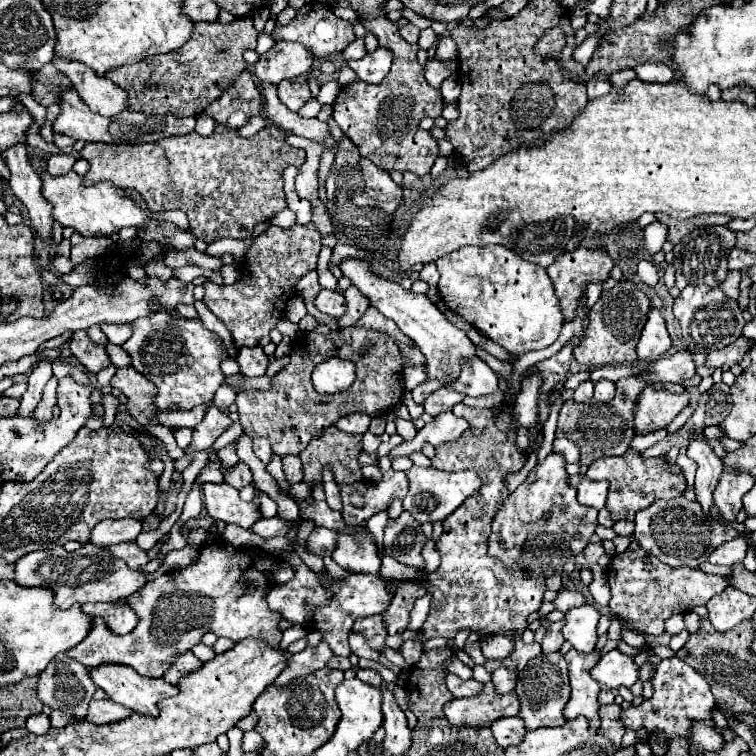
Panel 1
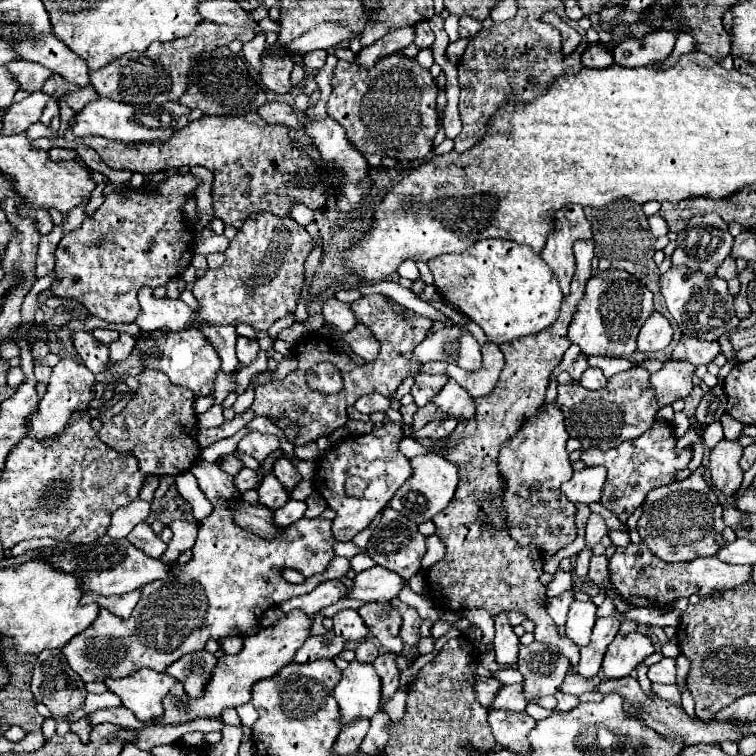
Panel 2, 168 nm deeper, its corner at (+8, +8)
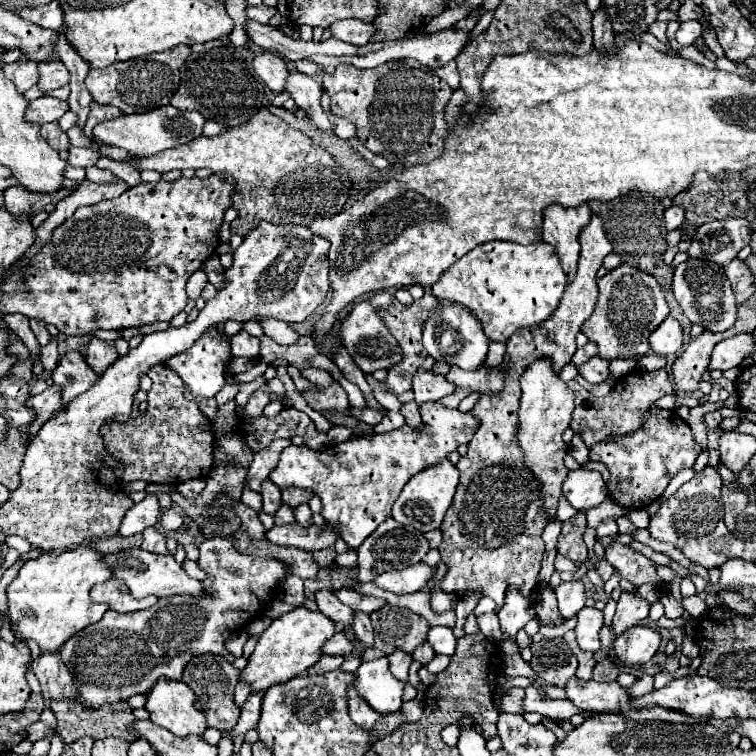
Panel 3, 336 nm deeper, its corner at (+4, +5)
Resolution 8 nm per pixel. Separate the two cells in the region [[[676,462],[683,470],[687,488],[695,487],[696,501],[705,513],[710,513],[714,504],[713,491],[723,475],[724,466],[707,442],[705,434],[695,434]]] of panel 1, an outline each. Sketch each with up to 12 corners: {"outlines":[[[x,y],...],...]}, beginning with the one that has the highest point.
{"outlines":[[[701,432],[684,452],[697,464],[696,501],[705,513],[723,475],[723,462]],[[684,451],[678,455],[676,462],[681,466],[687,482],[687,488],[693,487],[696,462]]]}

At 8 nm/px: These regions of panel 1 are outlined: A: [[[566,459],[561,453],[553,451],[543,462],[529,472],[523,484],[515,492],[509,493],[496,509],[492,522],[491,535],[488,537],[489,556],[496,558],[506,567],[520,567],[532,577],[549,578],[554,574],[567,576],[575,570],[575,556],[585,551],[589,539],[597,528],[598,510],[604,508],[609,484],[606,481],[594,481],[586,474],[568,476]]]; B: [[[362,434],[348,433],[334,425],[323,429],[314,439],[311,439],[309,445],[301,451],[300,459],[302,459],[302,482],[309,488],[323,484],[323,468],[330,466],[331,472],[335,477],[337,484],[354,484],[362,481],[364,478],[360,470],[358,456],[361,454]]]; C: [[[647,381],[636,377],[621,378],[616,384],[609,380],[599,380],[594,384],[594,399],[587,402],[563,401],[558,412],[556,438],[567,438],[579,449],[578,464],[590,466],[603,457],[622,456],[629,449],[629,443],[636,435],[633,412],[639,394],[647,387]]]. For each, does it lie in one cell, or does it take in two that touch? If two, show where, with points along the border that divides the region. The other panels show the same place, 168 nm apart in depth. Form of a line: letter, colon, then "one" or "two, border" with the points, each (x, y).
A: two, border (568, 476), (567, 481), (576, 490), (578, 499), (585, 505), (591, 505), (597, 510)
B: one
C: two, border (616, 384), (614, 395), (608, 401), (593, 399)

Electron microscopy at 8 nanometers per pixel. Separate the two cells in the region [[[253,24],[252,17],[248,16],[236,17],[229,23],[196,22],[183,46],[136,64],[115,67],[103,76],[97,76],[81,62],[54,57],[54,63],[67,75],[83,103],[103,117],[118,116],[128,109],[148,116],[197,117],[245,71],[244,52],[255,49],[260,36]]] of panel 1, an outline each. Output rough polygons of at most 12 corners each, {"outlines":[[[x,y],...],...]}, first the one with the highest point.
{"outlines":[[[252,17],[196,22],[107,71],[129,109],[197,117],[245,71]],[[54,57],[83,103],[112,117],[129,109],[128,91],[81,62]]]}

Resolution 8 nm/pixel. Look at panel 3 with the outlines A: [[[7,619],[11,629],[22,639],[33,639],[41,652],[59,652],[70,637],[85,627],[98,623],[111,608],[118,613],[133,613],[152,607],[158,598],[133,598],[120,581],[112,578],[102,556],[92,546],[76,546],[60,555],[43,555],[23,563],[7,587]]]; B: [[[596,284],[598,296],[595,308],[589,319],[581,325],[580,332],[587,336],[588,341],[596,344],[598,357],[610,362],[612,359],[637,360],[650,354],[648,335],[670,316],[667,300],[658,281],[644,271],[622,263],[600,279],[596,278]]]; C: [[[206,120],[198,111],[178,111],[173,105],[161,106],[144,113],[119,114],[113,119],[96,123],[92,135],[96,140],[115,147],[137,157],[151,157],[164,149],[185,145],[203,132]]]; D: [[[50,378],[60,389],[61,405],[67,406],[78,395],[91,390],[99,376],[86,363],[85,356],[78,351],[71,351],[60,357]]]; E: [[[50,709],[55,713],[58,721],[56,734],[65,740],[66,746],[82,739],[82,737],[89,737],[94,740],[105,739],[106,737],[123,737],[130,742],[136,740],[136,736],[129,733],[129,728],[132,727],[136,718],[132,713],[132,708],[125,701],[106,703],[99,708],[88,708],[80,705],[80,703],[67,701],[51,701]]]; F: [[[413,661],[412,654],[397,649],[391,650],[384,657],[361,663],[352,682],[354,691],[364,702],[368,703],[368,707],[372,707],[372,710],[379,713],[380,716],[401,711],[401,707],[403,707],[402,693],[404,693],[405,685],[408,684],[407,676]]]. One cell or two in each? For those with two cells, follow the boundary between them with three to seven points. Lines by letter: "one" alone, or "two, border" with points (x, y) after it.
A: two, border (112, 578), (95, 584), (89, 592), (89, 597), (96, 603), (104, 603), (110, 607)
B: one
C: one
D: one
E: one
F: two, border (386, 656), (390, 672), (405, 684)

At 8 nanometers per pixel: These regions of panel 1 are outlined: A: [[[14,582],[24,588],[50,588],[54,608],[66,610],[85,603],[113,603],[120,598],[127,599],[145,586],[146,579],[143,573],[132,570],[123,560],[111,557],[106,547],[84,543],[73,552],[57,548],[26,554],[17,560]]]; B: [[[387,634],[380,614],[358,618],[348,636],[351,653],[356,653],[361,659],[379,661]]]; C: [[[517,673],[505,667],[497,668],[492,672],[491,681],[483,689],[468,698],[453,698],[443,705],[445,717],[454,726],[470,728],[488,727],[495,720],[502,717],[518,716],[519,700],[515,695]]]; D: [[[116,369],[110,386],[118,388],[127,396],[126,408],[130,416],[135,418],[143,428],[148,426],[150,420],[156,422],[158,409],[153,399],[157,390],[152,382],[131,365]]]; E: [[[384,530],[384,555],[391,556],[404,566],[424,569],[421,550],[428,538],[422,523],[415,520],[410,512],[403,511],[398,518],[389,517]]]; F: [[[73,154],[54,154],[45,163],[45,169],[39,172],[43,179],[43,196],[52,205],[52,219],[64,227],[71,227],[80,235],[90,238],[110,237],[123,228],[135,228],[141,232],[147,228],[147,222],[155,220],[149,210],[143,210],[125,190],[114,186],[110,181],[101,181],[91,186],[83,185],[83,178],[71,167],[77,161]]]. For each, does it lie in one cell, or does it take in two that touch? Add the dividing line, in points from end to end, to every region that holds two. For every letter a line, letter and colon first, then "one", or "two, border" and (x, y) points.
A: one
B: two, border (352, 632), (358, 632), (370, 647), (380, 651)
C: two, border (491, 681), (493, 690), (496, 693), (513, 693)
D: one
E: one
F: two, border (44, 170), (54, 175), (70, 171)

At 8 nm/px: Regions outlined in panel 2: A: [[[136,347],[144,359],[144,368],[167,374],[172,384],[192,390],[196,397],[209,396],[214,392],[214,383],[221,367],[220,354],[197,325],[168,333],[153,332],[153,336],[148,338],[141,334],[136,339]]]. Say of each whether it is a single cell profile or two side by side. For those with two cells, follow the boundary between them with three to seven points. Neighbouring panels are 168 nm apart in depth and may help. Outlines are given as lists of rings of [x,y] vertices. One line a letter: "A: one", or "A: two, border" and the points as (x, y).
A: one

